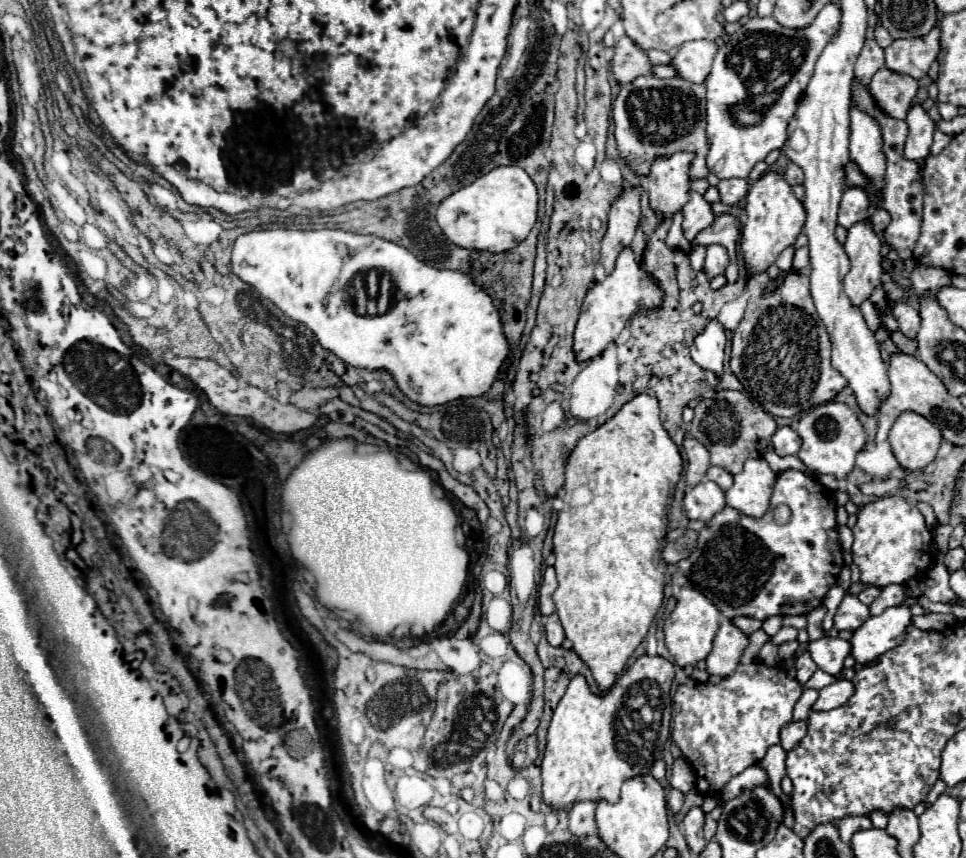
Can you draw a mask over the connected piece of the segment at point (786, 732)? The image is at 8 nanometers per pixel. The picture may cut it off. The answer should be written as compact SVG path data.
M792 722L788 726L782 728L780 732L780 744L784 746L784 750L792 750L800 744L800 740L806 736L808 724L806 722Z

